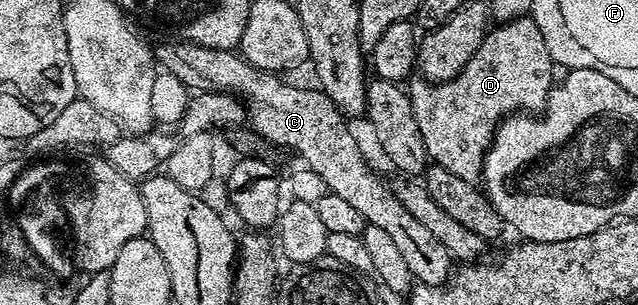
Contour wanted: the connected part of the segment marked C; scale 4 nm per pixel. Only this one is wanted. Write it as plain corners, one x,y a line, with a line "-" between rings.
169,41
170,43
162,43
159,47
155,46
153,48
154,57
157,63
157,66
161,68
163,72
172,74
176,77
177,80
181,81
186,88
189,88
191,92
197,93
200,91
225,91
228,95
237,95
239,99
242,100
245,108
246,114
248,116
249,126
252,128
255,135
260,139
266,140
267,144
273,145
274,143
278,147
287,147
290,151
295,151
296,154
302,158
301,162
307,167
311,167
315,173
319,175
320,178
324,181
327,192
329,194
335,195
336,197
344,197
344,201
349,201
356,210
360,213
362,217
366,219
367,224
376,226
377,228
384,229
385,232
392,237
394,244
397,248
400,249
401,256
404,257
404,260
408,263
408,269
411,270
413,278
417,280
419,284
428,286
428,287
440,287
443,286
449,280
452,274
452,260
448,249
444,249
444,245
440,245
440,241
436,241
435,235
427,229
425,225
420,225
420,221
416,221
416,217
412,217
412,213
409,213
408,209
405,209
404,205
400,204
398,198
395,197
393,188
387,183
387,185
374,173
373,169
368,165
364,156
362,156
362,151
358,148
358,139
356,136
350,132
350,127
348,124
347,116
343,115
339,111
338,106
335,105
329,97
324,94
320,89
315,89
313,86
302,88
302,87
293,87
290,83
285,83
285,78
279,77
275,72
272,71
257,71
253,65
246,59
243,59
241,54
237,50
225,51
224,49
208,49
207,47
201,47
195,43
183,43
181,41

